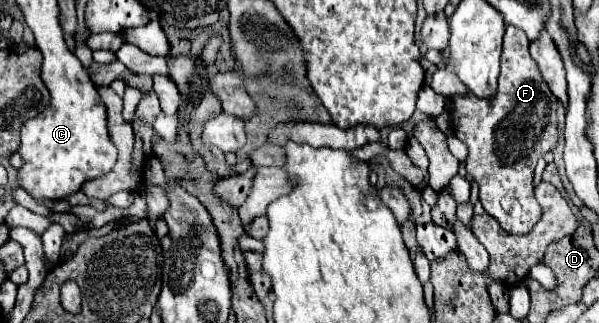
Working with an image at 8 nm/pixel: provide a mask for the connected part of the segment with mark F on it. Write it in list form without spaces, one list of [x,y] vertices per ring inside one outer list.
[[[515,26],[505,30],[497,94],[487,100],[475,94],[451,98],[453,134],[469,150],[465,168],[479,184],[479,200],[485,212],[509,234],[527,234],[541,218],[541,208],[533,198],[533,176],[537,160],[557,146],[557,108],[559,100],[543,80],[537,62],[529,56],[529,40]]]

